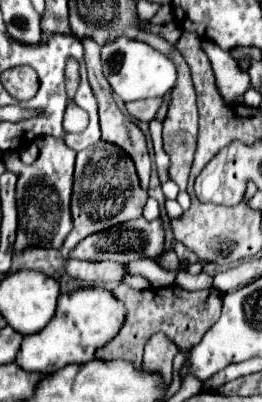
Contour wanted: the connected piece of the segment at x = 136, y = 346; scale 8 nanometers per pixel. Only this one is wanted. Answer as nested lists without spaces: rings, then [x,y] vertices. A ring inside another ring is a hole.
[[[122,282],[118,288],[112,290],[112,294],[126,304],[128,316],[126,316],[126,322],[124,322],[122,330],[118,332],[118,336],[114,336],[112,342],[108,342],[104,348],[100,348],[96,352],[96,356],[102,360],[116,360],[116,358],[130,360],[136,366],[142,364],[144,346],[152,334],[164,332],[180,350],[188,350],[188,348],[192,348],[192,344],[198,344],[202,340],[202,336],[208,332],[208,328],[218,320],[220,308],[222,308],[222,292],[218,292],[216,288],[188,292],[178,286],[166,286],[166,288],[158,288],[158,290],[148,288],[148,290],[138,292]]]

